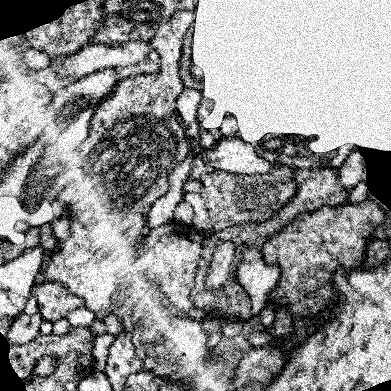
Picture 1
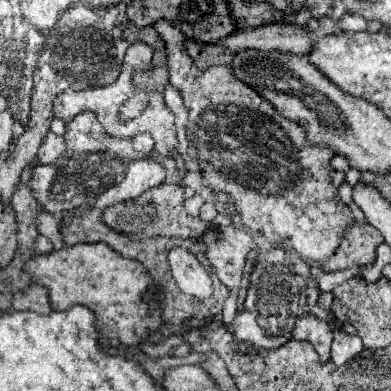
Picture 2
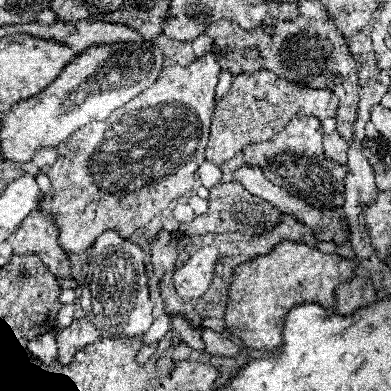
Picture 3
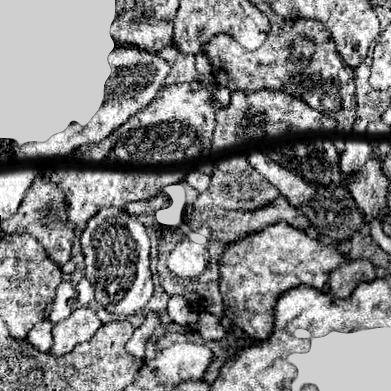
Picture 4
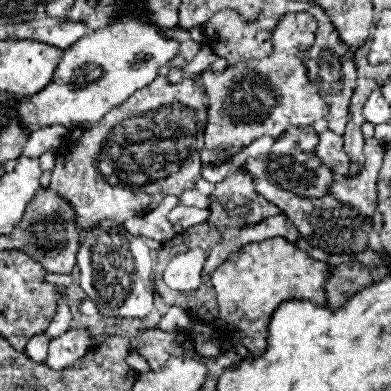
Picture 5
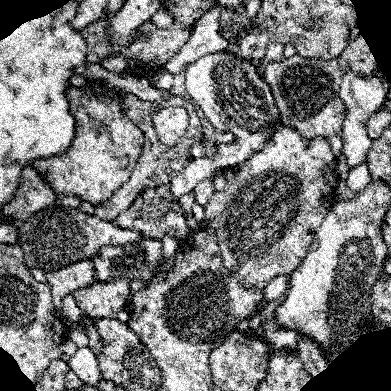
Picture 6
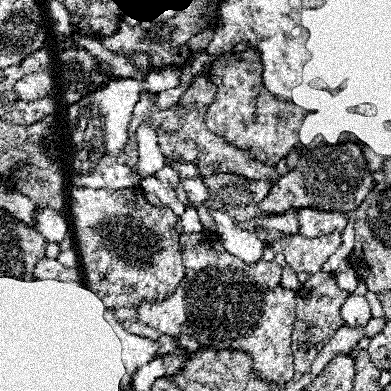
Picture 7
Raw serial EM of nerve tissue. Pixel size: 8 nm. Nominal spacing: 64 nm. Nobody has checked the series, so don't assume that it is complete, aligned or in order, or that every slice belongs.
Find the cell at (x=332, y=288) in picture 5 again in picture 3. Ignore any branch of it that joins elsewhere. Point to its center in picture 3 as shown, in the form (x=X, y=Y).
(x=352, y=295)

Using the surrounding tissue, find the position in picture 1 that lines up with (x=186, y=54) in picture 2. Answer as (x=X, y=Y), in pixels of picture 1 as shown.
(x=163, y=52)

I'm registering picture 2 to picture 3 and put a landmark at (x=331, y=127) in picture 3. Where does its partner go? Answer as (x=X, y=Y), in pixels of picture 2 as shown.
(x=59, y=127)

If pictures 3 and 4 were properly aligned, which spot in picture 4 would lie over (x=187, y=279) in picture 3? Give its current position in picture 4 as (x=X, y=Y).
(x=186, y=261)

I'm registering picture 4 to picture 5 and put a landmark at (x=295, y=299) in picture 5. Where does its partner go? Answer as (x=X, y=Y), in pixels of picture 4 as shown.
(x=295, y=285)

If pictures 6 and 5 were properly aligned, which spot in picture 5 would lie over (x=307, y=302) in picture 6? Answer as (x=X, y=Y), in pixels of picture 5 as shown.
(x=150, y=48)

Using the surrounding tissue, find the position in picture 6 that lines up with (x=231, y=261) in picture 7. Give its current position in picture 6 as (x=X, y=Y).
(x=177, y=273)

